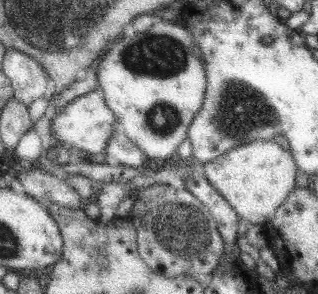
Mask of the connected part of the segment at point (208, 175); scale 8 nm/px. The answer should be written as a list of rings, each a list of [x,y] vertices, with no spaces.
[[[273,140],[251,141],[251,143],[237,146],[215,160],[200,165],[205,180],[217,190],[225,202],[235,211],[237,217],[246,221],[248,226],[253,224],[266,225],[274,217],[274,211],[289,197],[289,192],[295,189],[295,172],[298,168],[293,162],[289,151],[284,151]]]

